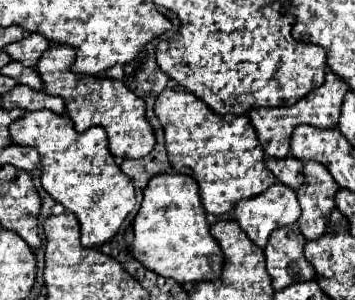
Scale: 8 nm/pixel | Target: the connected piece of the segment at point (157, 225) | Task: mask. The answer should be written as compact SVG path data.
M179 173L155 175L143 191L141 209L133 221L133 257L147 269L175 279L177 283L215 281L221 277L223 251L209 233L207 213L201 203L199 185L193 177Z

